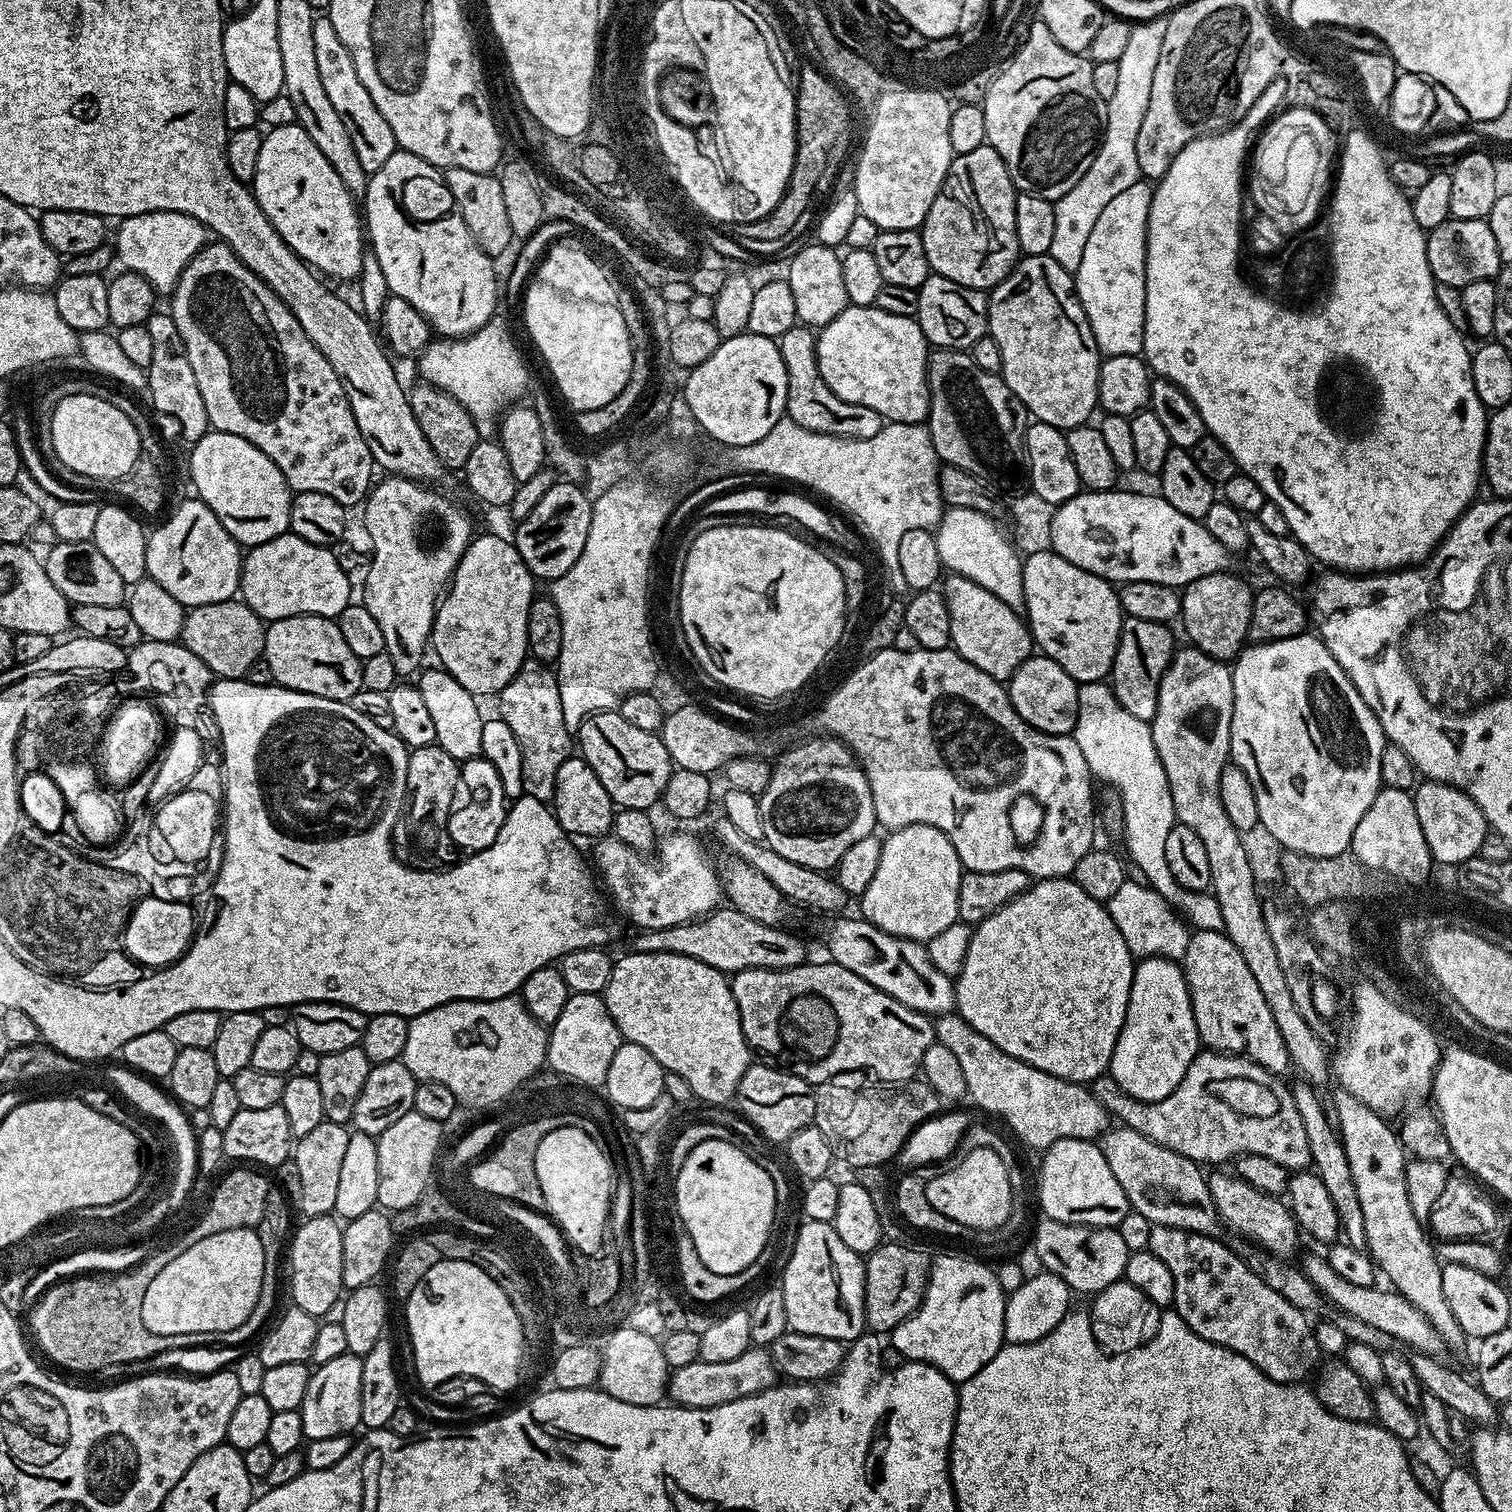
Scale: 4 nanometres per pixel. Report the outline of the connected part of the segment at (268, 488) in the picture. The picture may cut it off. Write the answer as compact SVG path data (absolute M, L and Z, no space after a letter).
M209 430L196 444L191 445L192 457L188 460L188 472L192 475L192 484L196 487L195 495L211 512L218 522L234 537L241 546L265 544L289 531L292 523L293 493L288 487L282 470L258 446L246 442L246 438L238 438L238 434L226 434Z

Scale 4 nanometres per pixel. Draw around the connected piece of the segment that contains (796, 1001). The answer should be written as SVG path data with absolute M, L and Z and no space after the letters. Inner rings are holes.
M805 962L786 970L751 968L735 973L730 983L734 1002L742 1022L742 1034L753 1053L760 1052L765 1061L815 1086L835 1081L843 1072L860 1072L872 1068L884 1082L911 1080L921 1071L920 1063L926 1050L934 1043L934 1024L922 1012L915 1012L902 1002L890 998L882 990L870 986L858 974L850 974L831 962Z

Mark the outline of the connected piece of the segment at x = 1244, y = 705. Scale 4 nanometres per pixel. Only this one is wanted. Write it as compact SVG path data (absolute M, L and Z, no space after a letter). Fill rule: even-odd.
M1308 635L1288 636L1285 640L1252 642L1240 649L1240 655L1231 665L1234 682L1234 714L1230 722L1230 760L1244 771L1246 778L1250 778L1250 786L1254 786L1254 798L1258 802L1260 824L1274 834L1281 849L1314 856L1342 855L1351 849L1354 830L1358 830L1358 822L1362 822L1362 814L1370 810L1374 798L1380 793L1382 750L1386 737L1378 718L1372 713L1370 706L1366 706L1362 694L1358 694L1358 690L1352 685L1342 666L1338 666L1334 654L1330 654L1330 650L1319 635Z

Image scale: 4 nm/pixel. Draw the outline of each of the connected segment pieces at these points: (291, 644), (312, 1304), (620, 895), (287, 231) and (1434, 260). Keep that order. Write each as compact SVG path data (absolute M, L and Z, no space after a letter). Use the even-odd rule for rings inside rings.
M291 616L271 621L264 633L262 656L270 666L273 681L281 688L292 688L296 692L351 702L354 694L358 694L362 687L362 670L360 669L362 661L343 641L339 623L327 616Z
M331 1215L310 1216L307 1217L303 1223L304 1225L302 1225L296 1233L293 1231L290 1236L290 1242L292 1238L291 1303L295 1305L295 1307L306 1310L306 1314L317 1318L324 1318L323 1316L326 1315L335 1304L337 1307L338 1301L342 1296L342 1289L344 1288L344 1283L342 1282L342 1234L344 1233L344 1229Z
M676 832L659 839L657 861L637 853L626 843L605 837L598 848L598 866L605 891L621 914L642 930L666 929L687 924L719 907L723 899L723 883L719 871L706 864L703 846L690 834Z
M278 124L269 132L261 142L257 170L250 181L266 218L293 252L317 273L355 281L362 272L366 236L352 192L346 190L334 166L326 162L301 124Z
M1450 218L1442 222L1442 226L1431 229L1427 237L1428 261L1432 277L1437 282L1461 289L1470 282L1493 279L1502 267L1498 242L1494 242L1494 234L1490 234L1487 219L1453 220Z

